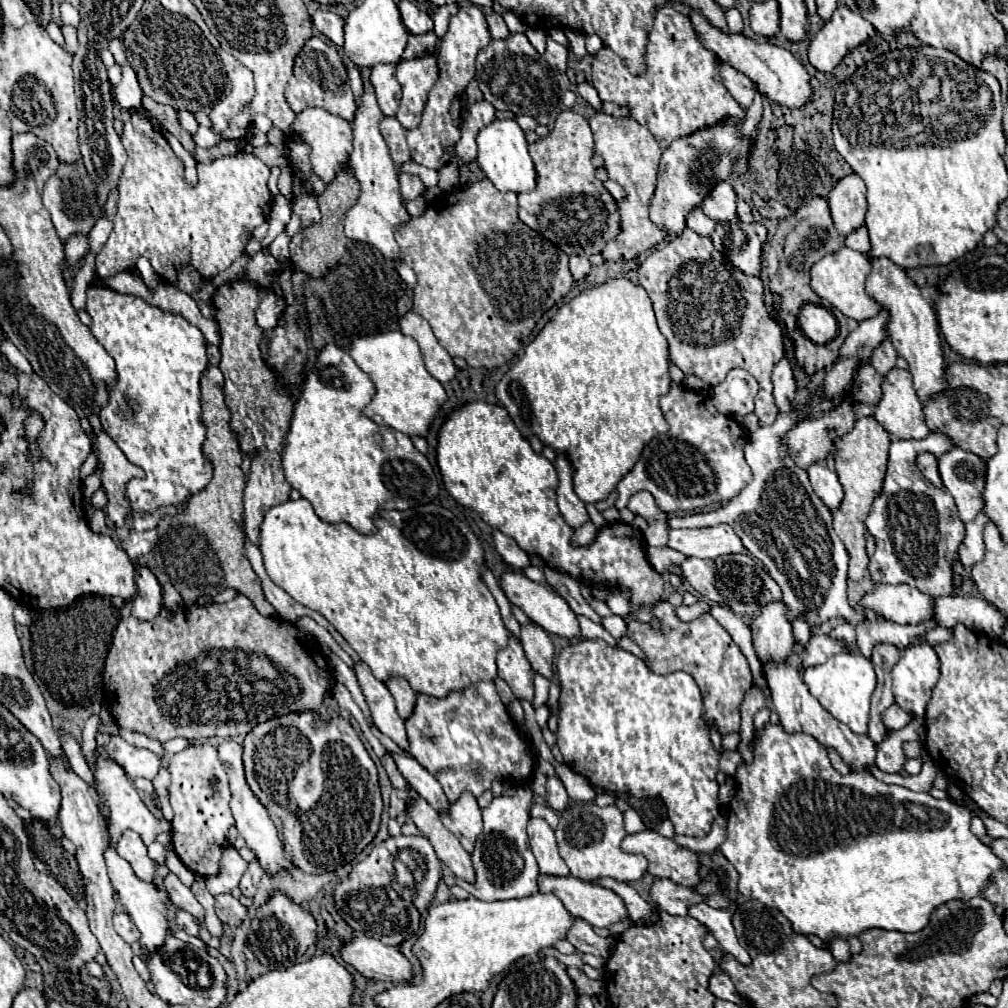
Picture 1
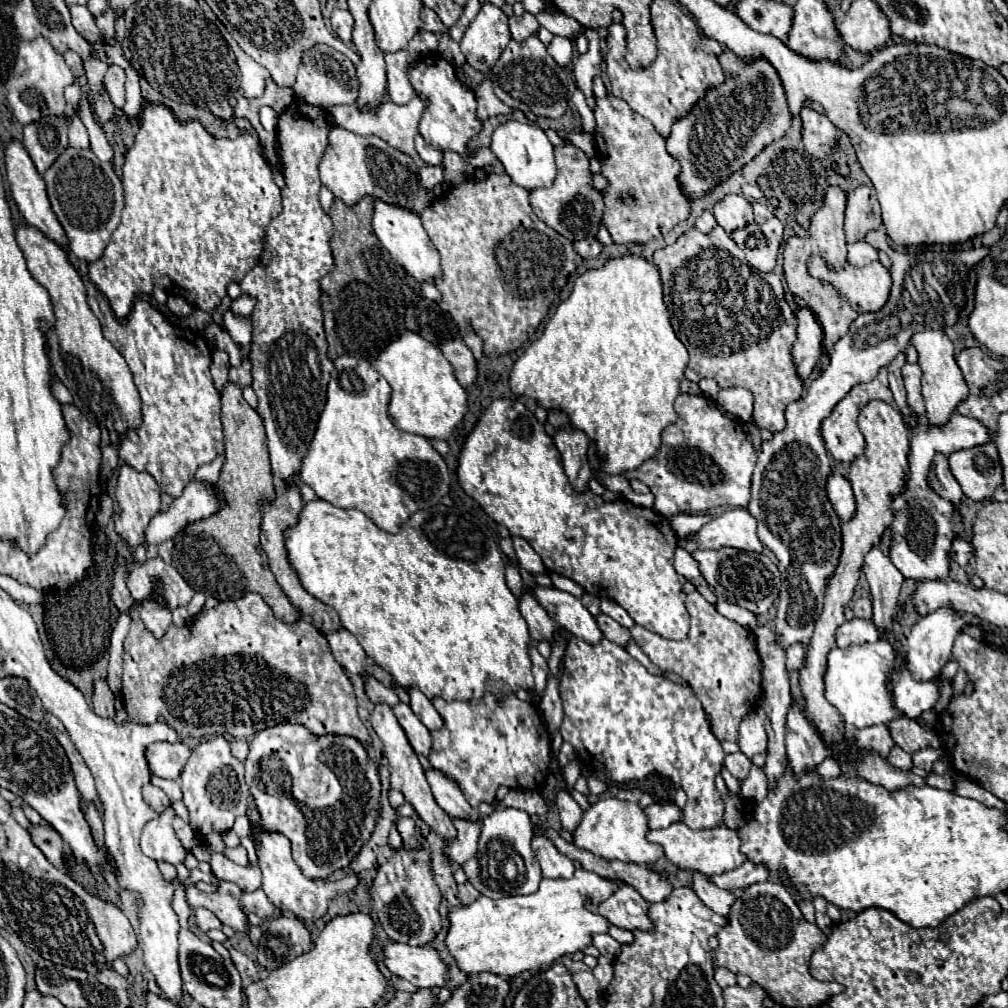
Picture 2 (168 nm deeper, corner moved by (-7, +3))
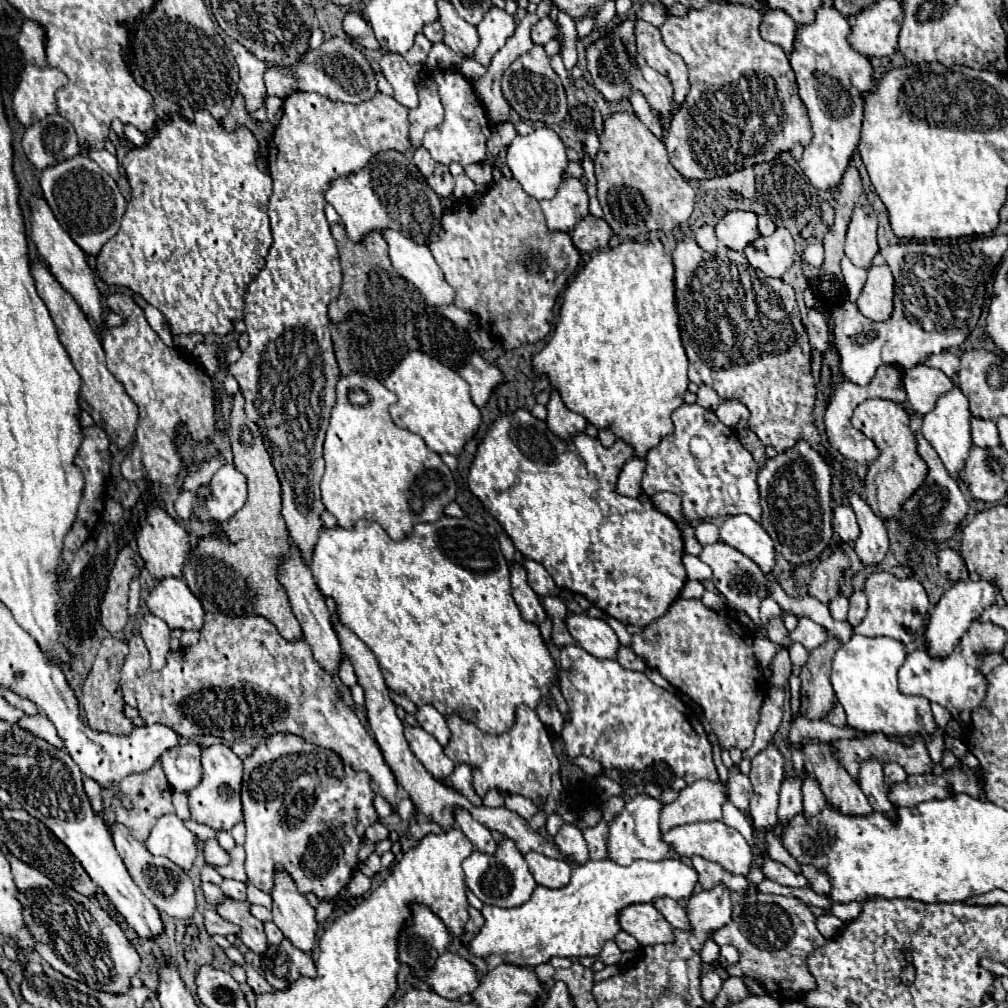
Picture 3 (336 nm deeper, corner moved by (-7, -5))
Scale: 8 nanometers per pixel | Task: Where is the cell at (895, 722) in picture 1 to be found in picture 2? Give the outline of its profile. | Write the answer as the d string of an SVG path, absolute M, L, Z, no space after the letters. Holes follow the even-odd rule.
M901 668L893 696L897 710L907 718L917 720L923 712L933 708L939 698L939 688L937 682L915 682L907 668Z

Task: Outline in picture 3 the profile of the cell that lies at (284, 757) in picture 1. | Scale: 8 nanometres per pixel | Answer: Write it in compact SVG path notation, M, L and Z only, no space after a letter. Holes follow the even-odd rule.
M293 734L271 736L259 744L243 764L241 804L247 826L245 872L249 882L263 892L267 888L271 890L275 870L283 868L301 894L313 892L319 900L335 900L339 892L347 888L359 864L357 848L365 828L379 820L373 808L375 792L371 790L369 774L351 768L345 768L343 774L343 762L335 752L309 744ZM333 820L335 832L327 826L333 824ZM335 836L341 842L335 840ZM337 846L343 848L343 856L335 856ZM309 852L313 852L313 856Z

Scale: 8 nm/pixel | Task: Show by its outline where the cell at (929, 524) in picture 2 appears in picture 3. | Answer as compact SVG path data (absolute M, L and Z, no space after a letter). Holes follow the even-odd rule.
M973 418L971 420L971 436L973 436L973 444L981 446L981 448L993 448L999 446L999 432L993 420L981 420L981 418Z

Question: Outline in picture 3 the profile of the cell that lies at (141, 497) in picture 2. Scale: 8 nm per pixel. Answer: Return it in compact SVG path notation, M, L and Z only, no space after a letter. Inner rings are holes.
M153 508L149 510L147 522L145 526L139 530L137 534L137 546L139 546L139 554L145 560L145 568L151 572L153 578L161 580L167 576L175 576L175 578L183 578L183 564L185 564L185 556L191 550L191 542L189 542L189 534L187 530L177 524L163 508Z

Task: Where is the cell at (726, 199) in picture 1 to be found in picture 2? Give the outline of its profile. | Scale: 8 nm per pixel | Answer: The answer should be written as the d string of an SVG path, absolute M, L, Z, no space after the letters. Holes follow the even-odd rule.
M727 194L723 200L719 200L713 208L713 214L717 218L717 224L731 234L737 228L743 228L753 222L753 210L751 204L741 194Z

